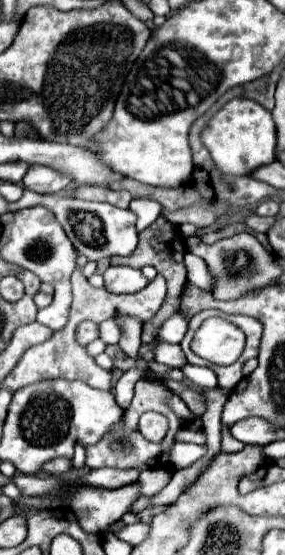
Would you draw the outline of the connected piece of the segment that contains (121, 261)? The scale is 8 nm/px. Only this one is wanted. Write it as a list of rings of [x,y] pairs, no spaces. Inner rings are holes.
[[[158,219],[154,225],[150,225],[148,229],[144,229],[142,233],[138,233],[138,247],[132,255],[128,257],[112,257],[112,265],[128,265],[128,267],[136,267],[136,269],[142,269],[144,265],[152,265],[160,275],[164,275],[166,283],[168,283],[168,295],[166,295],[166,301],[162,303],[160,311],[148,321],[144,323],[144,329],[142,329],[142,343],[152,343],[154,337],[156,337],[156,331],[162,327],[162,323],[166,319],[170,319],[178,307],[180,307],[180,291],[186,283],[186,269],[184,269],[184,239],[182,235],[164,219]],[[176,253],[178,253],[178,263],[176,263]]]

